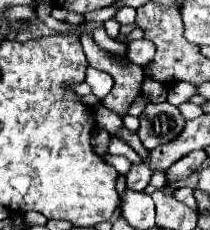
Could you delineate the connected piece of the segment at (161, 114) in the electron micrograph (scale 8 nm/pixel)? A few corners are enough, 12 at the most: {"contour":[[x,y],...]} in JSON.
{"contour":[[147,103],[139,139],[155,149],[181,133],[185,121],[169,103]]}

